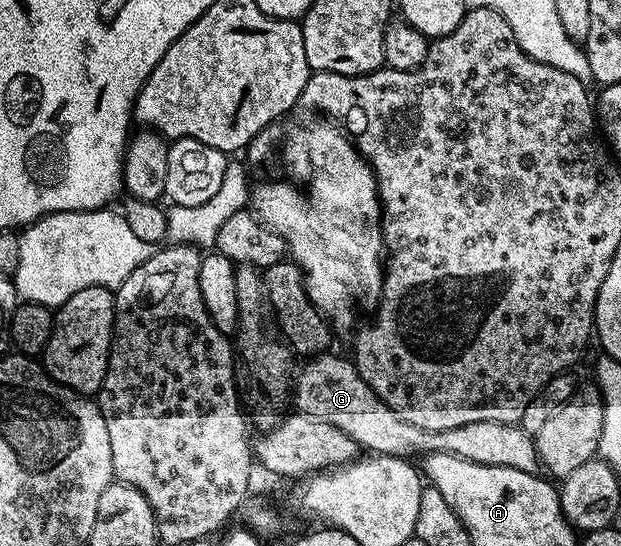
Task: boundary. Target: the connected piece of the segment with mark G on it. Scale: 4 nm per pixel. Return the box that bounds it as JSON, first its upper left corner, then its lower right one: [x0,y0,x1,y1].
[292,354,540,473]

